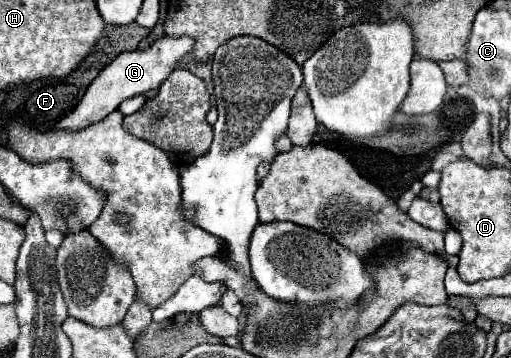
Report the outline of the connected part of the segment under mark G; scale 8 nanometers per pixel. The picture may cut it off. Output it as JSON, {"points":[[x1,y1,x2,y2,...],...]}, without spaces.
{"points":[[163,36,159,38,153,46,149,46,147,50,135,50,135,52,123,52,121,56,117,56,103,72,101,76,97,76,87,92,83,94,81,102,63,118,59,120,59,124,55,126,57,130,67,130,67,132,75,132,75,130,83,130,89,124,101,122,105,116,109,116,111,112,115,112,119,108,119,104,127,98,133,98,137,94,145,94,149,90,157,90,165,78,169,76,169,72,175,68,175,64,187,56,193,48,193,40,187,36,181,38,171,38,171,36]]}

